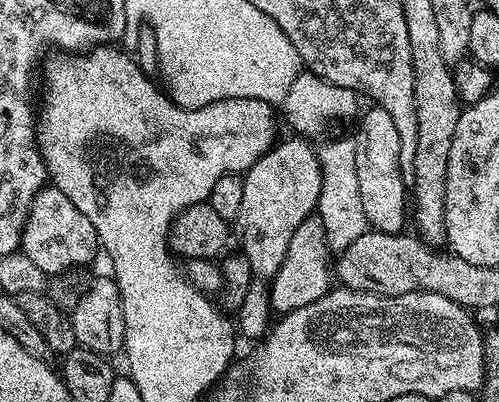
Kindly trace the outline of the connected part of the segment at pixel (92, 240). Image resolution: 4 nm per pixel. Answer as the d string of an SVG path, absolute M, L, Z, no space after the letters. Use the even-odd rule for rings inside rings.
M48 184L36 193L22 232L20 250L30 256L30 260L34 260L38 268L42 268L45 276L55 276L63 270L87 267L87 262L94 261L96 250L98 254L100 249L100 240L94 232L94 224L90 224L90 220L86 220L86 216L82 216L78 208L74 208L66 192Z

